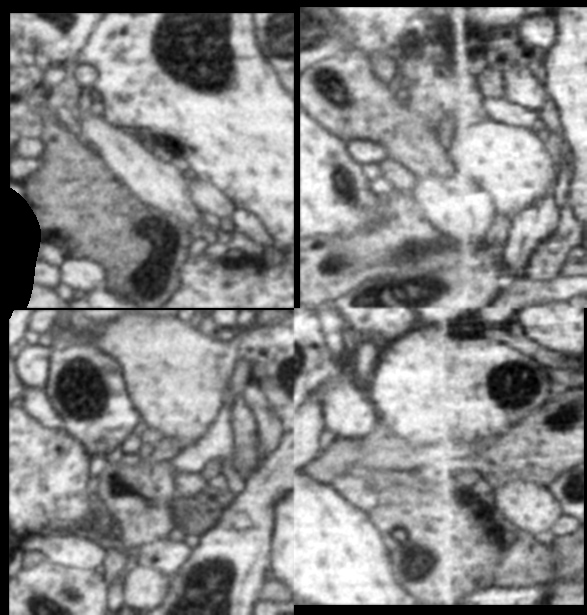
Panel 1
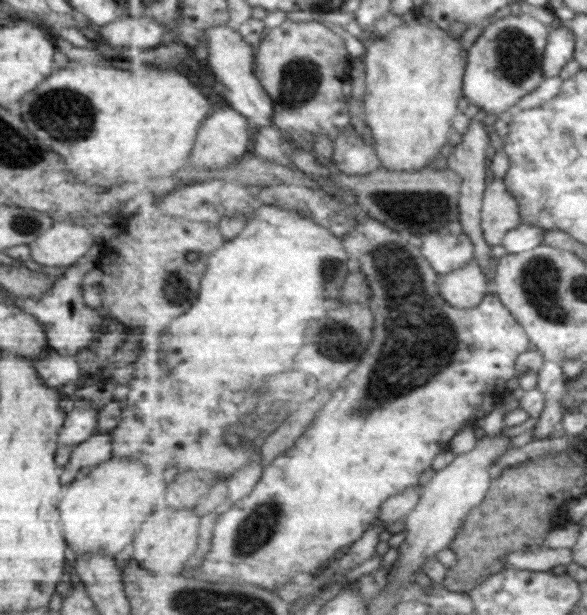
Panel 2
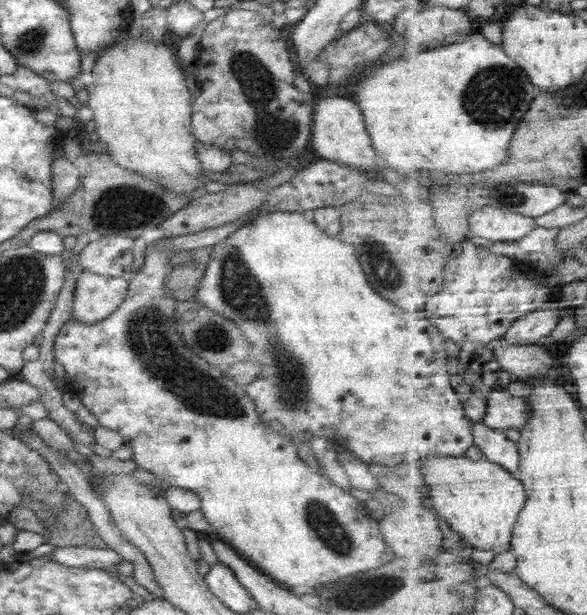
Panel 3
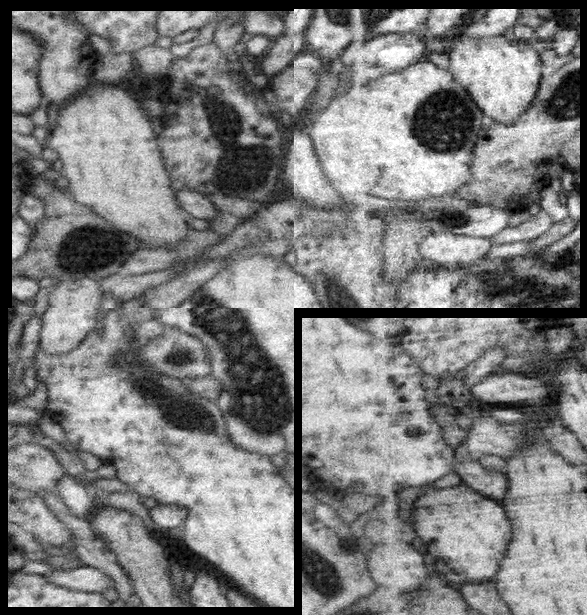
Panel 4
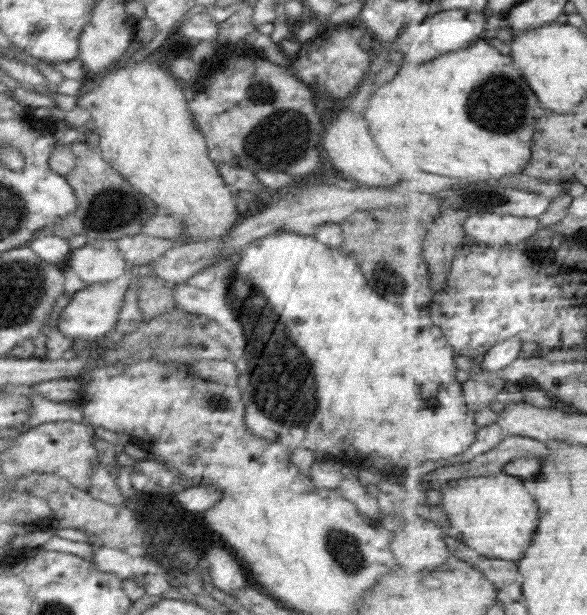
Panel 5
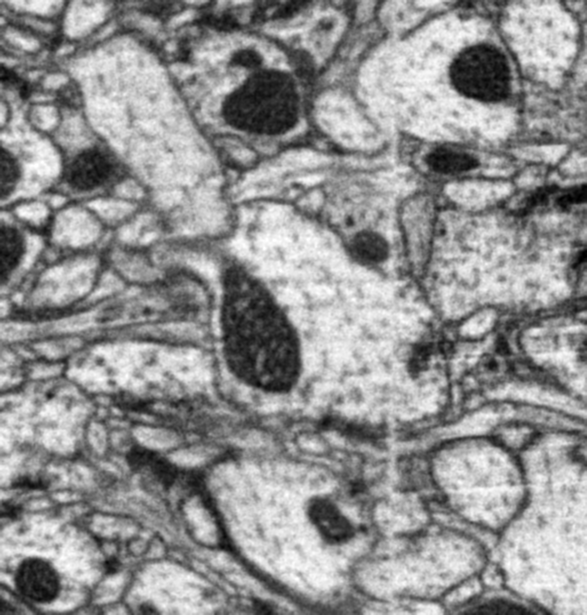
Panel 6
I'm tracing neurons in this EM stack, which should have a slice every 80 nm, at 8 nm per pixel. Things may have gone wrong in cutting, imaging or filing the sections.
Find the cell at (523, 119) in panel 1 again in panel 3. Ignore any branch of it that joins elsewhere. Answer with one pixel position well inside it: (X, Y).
(496, 447)

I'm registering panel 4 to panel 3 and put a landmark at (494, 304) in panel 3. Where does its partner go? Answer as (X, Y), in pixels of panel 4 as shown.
(465, 328)

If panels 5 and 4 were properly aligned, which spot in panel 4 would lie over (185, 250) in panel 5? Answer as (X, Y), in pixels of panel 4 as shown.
(157, 287)

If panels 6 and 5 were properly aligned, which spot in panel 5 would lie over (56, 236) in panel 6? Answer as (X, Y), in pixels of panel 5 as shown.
(75, 275)

